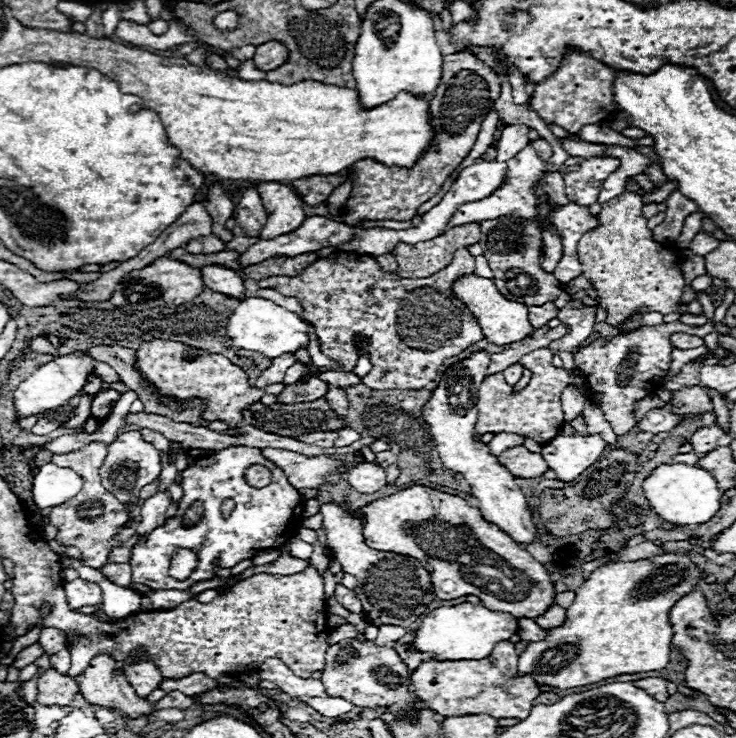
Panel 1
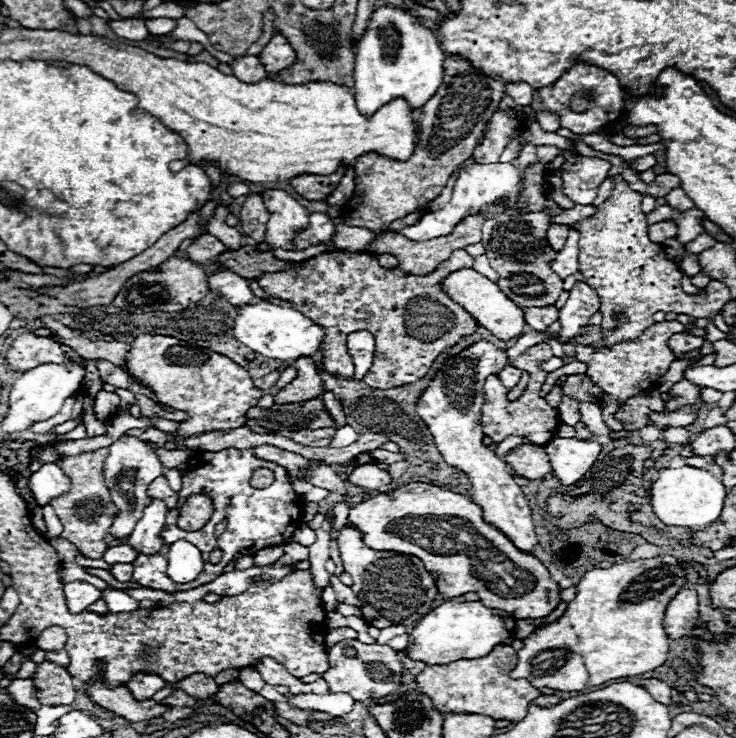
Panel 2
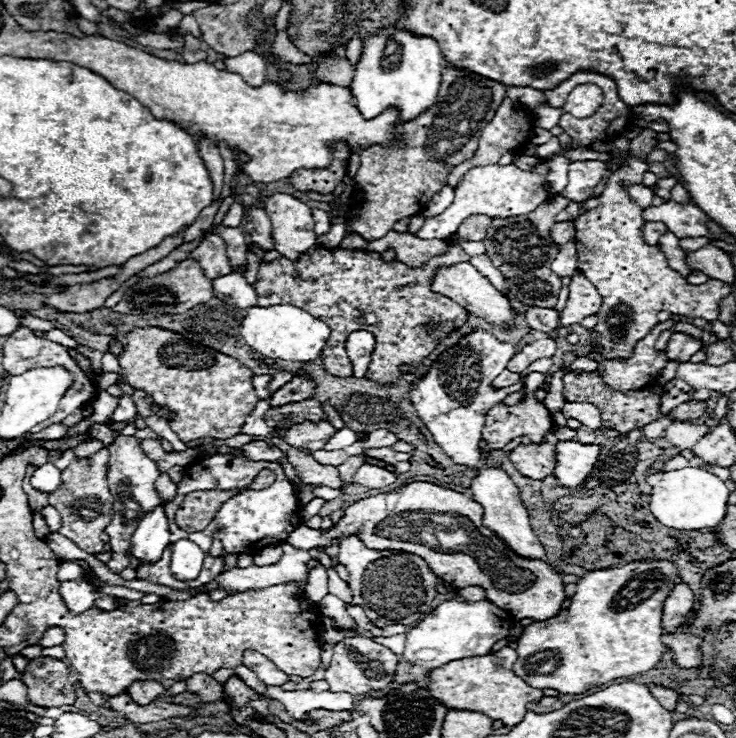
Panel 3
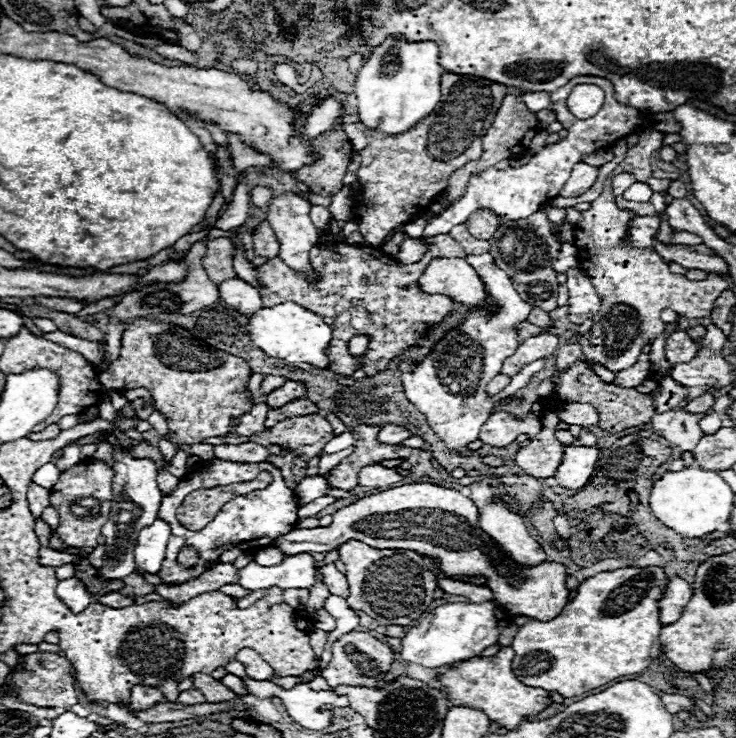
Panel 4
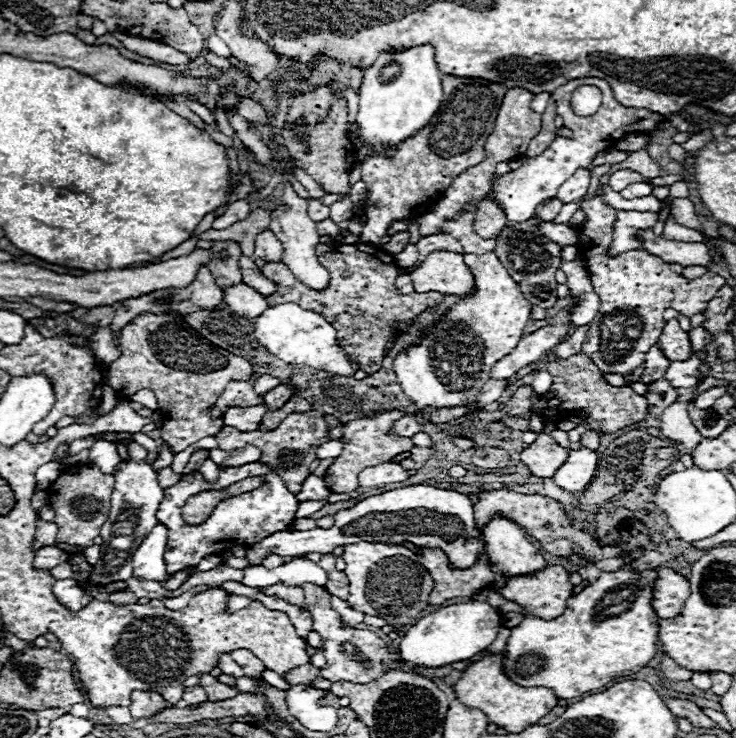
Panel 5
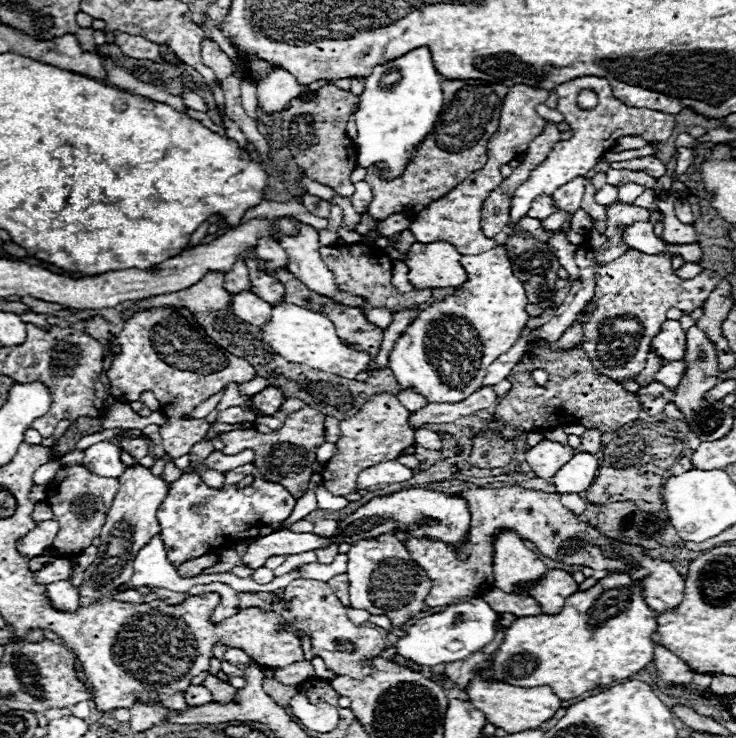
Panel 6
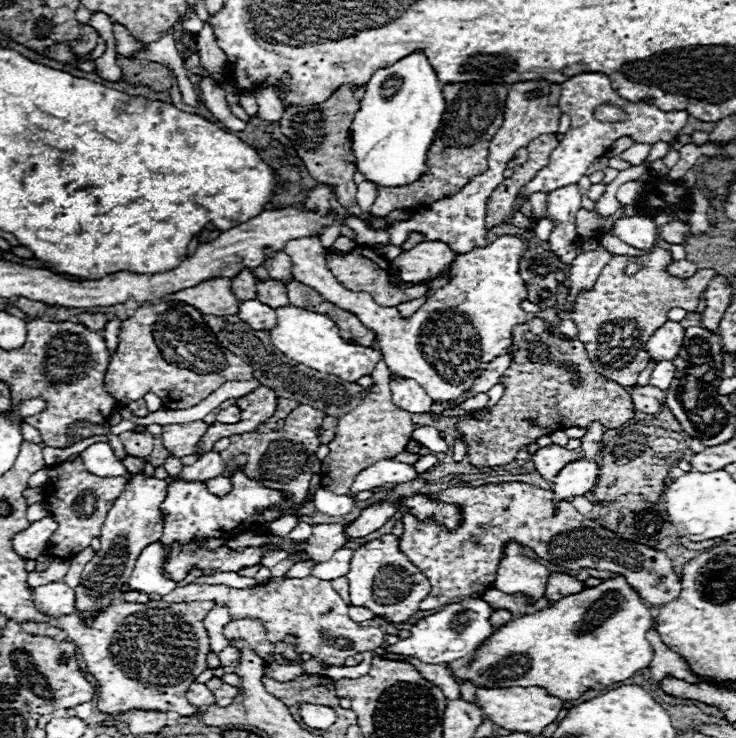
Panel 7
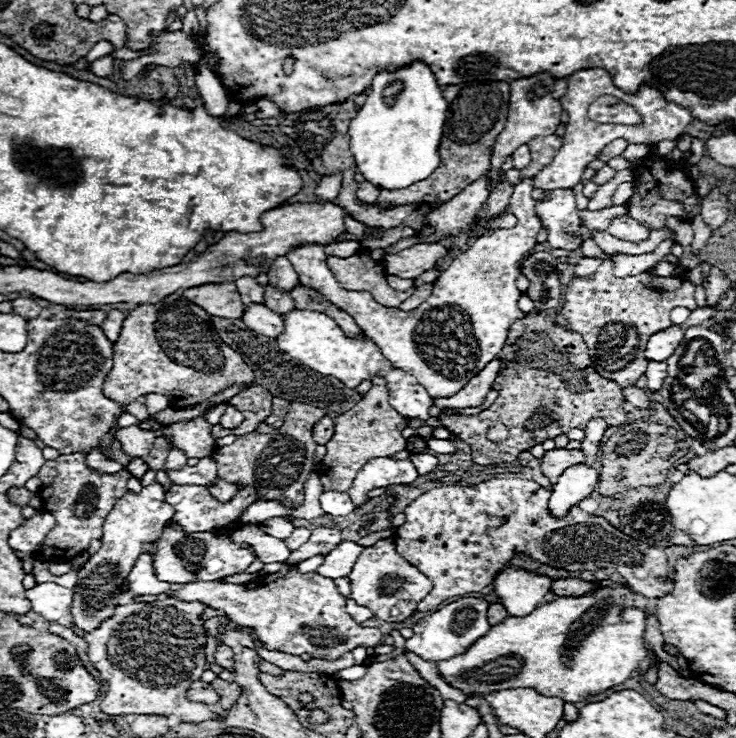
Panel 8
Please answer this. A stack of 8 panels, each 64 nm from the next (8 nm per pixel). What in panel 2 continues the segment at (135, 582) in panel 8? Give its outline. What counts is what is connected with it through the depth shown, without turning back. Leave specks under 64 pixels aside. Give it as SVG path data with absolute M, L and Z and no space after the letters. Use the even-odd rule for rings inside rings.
M154 500L150 506L144 508L144 516L138 520L128 544L140 554L156 554L164 540L160 538L162 528L166 526L166 504L162 500Z

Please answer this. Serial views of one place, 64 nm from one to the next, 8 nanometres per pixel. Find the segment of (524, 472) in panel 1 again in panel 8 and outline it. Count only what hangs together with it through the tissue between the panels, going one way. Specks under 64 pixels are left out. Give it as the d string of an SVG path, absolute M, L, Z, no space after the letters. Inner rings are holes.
M556 448L544 454L542 458L542 474L550 478L550 482L556 482L560 474L576 464L586 464L586 456L580 450L566 450L566 448Z

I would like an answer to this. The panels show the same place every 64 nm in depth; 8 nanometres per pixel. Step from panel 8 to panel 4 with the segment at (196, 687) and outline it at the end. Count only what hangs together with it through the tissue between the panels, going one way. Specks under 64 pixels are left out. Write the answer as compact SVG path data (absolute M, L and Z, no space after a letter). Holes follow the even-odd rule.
M190 688L190 690L184 690L178 698L180 704L188 704L188 706L194 706L194 704L202 704L204 702L204 694L196 688Z

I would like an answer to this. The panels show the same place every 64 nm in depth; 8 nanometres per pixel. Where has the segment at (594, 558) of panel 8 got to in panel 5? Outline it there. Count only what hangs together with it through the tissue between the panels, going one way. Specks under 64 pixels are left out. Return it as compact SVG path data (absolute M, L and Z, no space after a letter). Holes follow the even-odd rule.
M484 490L478 494L478 502L472 504L476 508L476 526L482 528L484 524L488 524L492 520L494 514L500 514L512 522L516 522L520 528L524 528L524 532L528 536L532 536L536 542L540 542L540 546L552 554L552 556L580 556L580 558L588 558L590 562L600 562L604 558L626 558L630 556L626 550L618 548L618 546L600 546L592 534L576 528L572 524L572 520L568 518L568 514L560 508L558 500L550 498L550 496L542 496L542 494L520 494L514 490ZM416 548L416 556L434 580L428 604L444 604L450 598L472 596L484 588L490 588L494 582L486 552L472 568L452 568L448 556L440 548ZM642 564L638 568L632 568L634 572L644 572L644 570L656 570L656 588L652 594L652 608L660 618L674 618L680 608L684 606L686 598L690 596L690 586L684 576L674 572L672 568L662 568L662 566L650 566Z

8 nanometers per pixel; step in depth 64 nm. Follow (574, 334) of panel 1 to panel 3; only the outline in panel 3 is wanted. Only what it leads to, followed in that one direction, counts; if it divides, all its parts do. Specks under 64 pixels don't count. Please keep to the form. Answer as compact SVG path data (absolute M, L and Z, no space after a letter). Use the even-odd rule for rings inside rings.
M580 270L570 276L568 288L570 288L570 296L568 296L566 308L562 310L562 316L560 316L564 326L580 324L586 316L592 316L600 310L602 296L596 292L594 284L582 276Z

